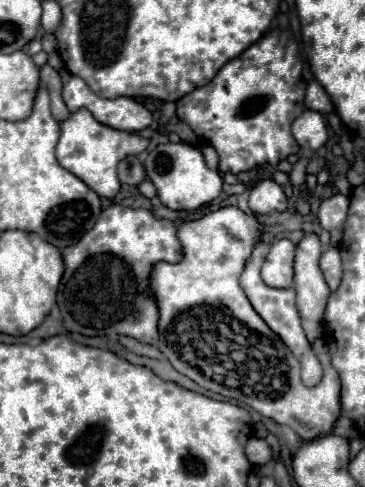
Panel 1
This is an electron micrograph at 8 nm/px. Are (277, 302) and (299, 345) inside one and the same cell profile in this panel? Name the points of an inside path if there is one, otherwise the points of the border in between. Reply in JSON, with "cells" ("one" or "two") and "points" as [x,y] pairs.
{"cells":"one","points":[[292,322]]}

